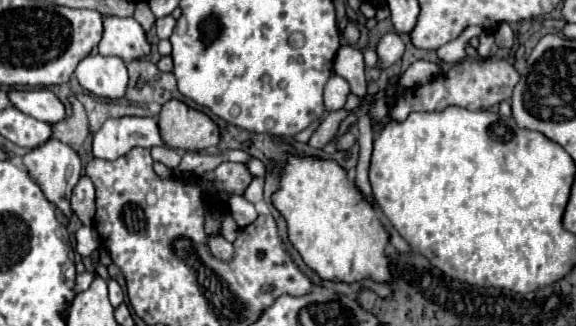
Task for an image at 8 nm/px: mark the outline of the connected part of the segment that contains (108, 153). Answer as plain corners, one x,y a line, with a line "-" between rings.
120,117
108,119
94,133
92,155
98,159
114,161
134,147
160,147
164,145
158,121
152,117

